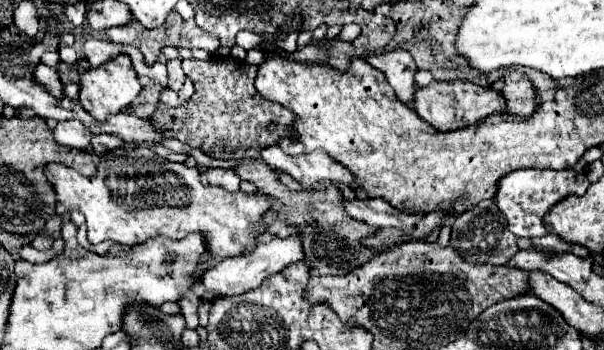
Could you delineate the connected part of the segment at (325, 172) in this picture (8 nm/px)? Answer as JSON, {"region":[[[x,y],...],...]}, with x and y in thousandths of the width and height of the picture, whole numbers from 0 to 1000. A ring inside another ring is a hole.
{"region":[[[454,414],[437,426],[434,454],[444,471],[477,494],[500,529],[500,540],[517,540],[520,529],[543,529],[543,523],[583,529],[586,517],[586,500],[570,471],[550,460],[546,443],[536,443],[536,431],[517,431],[500,437],[493,449],[480,449],[460,414]]]}

